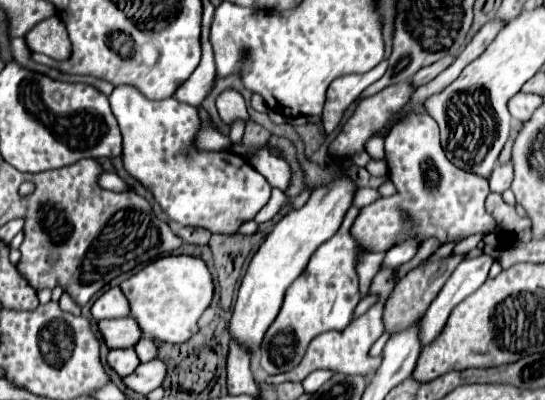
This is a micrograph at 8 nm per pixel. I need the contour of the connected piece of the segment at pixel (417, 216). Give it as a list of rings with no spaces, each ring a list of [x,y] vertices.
[[[428,113],[408,115],[388,133],[386,161],[396,193],[362,207],[352,225],[352,237],[364,251],[386,253],[408,239],[418,239],[422,243],[430,237],[440,245],[446,245],[458,243],[476,233],[488,235],[494,231],[496,221],[484,207],[490,193],[488,181],[480,175],[458,169],[446,159],[438,137],[438,125]]]

